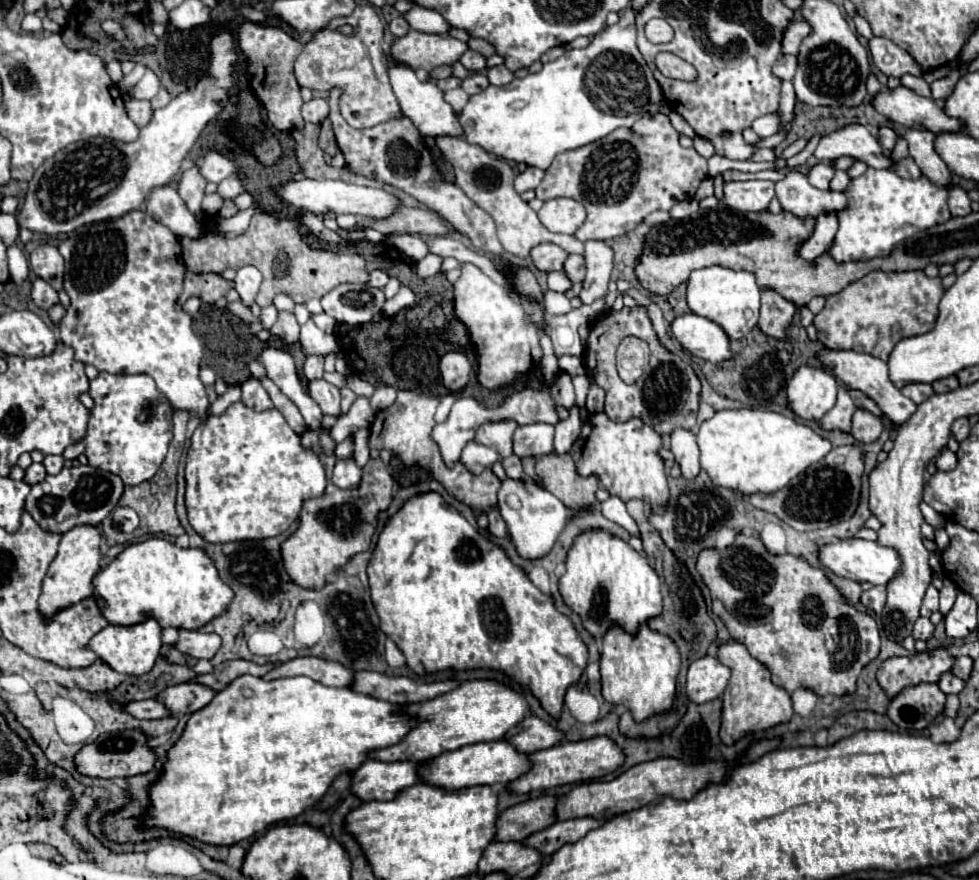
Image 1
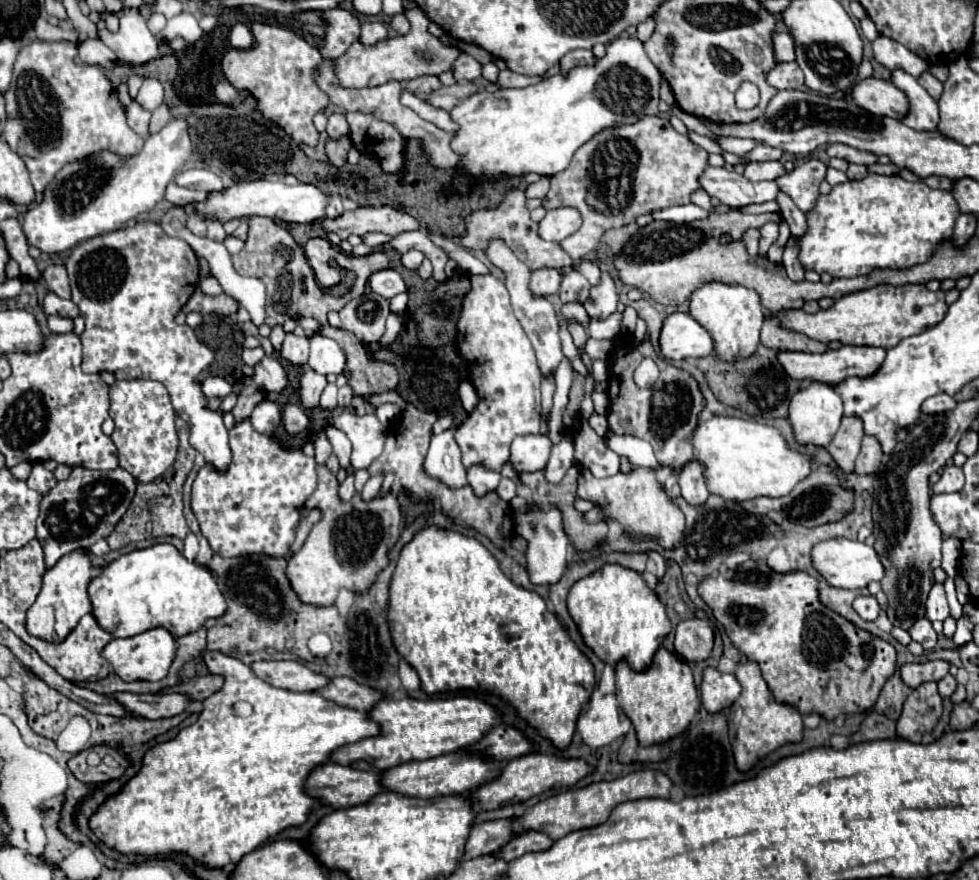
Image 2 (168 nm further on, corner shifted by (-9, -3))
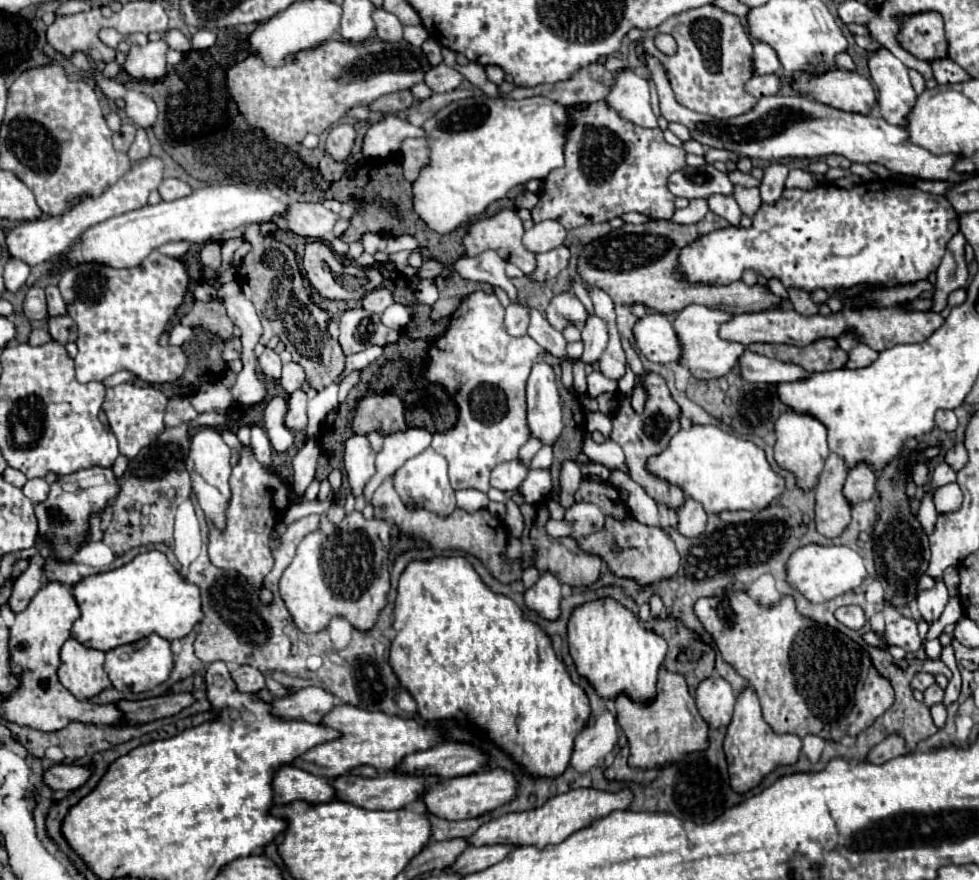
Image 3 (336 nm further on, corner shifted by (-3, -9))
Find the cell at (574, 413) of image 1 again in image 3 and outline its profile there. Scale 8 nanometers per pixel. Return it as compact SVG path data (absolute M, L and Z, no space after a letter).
M532 469L524 483L520 485L520 493L528 503L538 503L552 491L550 469Z

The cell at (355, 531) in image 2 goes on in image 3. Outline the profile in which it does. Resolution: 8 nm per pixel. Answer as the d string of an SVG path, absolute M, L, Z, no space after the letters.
M356 511L338 525L332 525L322 515L320 529L302 539L292 563L282 573L280 597L304 633L328 627L334 615L346 617L360 631L368 631L374 625L390 589L388 551L378 537L378 527L380 521L376 517L364 519Z

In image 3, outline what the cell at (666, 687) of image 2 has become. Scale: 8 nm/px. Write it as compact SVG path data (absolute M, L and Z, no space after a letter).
M664 667L658 671L658 693L650 703L632 701L626 693L616 697L616 719L630 745L630 767L650 769L666 765L680 761L686 753L702 751L708 747L708 725L700 717L684 677Z

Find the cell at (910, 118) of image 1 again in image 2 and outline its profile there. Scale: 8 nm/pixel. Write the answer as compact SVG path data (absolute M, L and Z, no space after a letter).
M874 77L856 81L850 97L858 107L882 117L902 119L908 111L906 95L900 89L896 89L892 83Z

